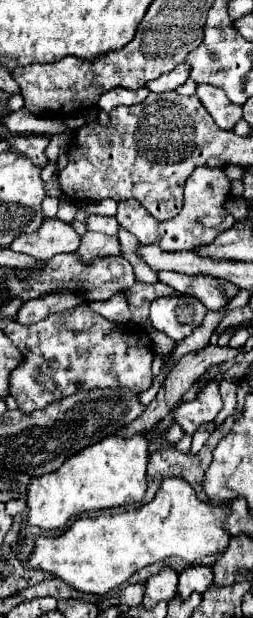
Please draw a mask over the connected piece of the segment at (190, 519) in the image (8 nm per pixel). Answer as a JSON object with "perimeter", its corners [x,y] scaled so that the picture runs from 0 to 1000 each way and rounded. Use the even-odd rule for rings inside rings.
{"perimeter":[[[652,773],[613,806],[557,822],[304,838],[241,867],[138,871],[130,893],[91,913],[130,922],[170,922],[312,958],[399,964],[502,942],[549,919],[668,900],[779,913],[826,896],[881,893],[913,874],[881,854],[881,841],[874,819],[794,812],[731,777]]]}

